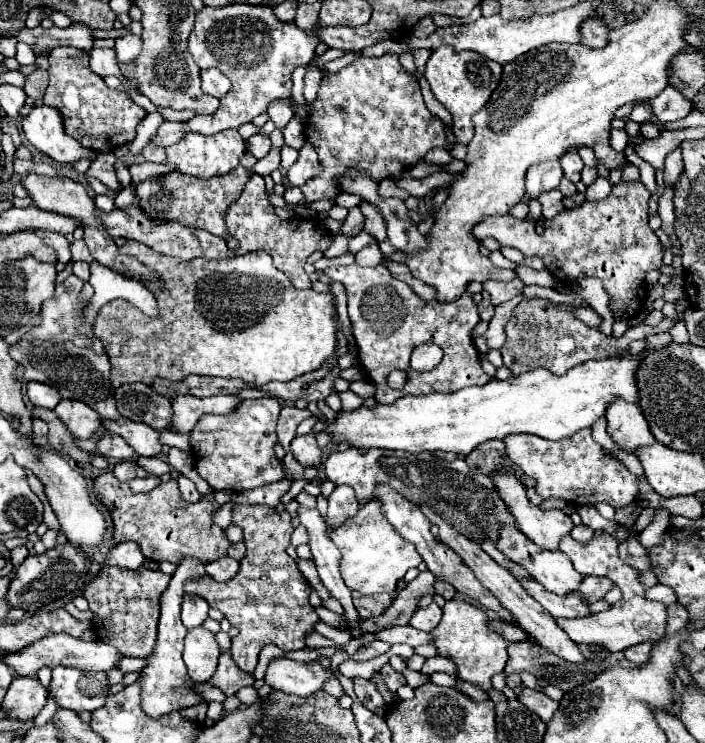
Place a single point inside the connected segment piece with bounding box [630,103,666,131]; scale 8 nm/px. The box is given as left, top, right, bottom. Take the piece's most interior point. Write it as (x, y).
(641, 113)

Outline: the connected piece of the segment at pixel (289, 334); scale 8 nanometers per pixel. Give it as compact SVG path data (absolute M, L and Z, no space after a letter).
M128 241L120 247L122 255L138 259L142 265L158 275L156 283L144 285L154 293L158 303L158 317L148 317L132 303L114 299L106 303L94 321L94 335L100 337L112 363L112 385L146 383L152 385L156 377L168 381L182 381L186 375L210 375L224 379L244 379L250 387L260 387L270 381L290 381L298 375L310 373L336 351L336 323L330 293L316 293L314 289L298 291L290 279L272 265L272 257L264 251L246 253L232 259L192 259L180 261L152 251L150 247Z

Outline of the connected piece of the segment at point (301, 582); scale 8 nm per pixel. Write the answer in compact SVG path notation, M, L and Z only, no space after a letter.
M232 503L232 525L242 527L246 545L246 555L240 561L240 571L236 577L226 583L218 583L204 575L200 579L186 581L184 591L204 597L210 607L222 611L230 625L240 631L232 639L230 653L242 671L252 673L258 665L262 645L272 643L282 651L304 649L304 637L314 631L312 625L318 621L318 615L308 603L310 585L298 571L296 561L286 553L294 530L292 523L282 521L280 515L276 515L268 505Z

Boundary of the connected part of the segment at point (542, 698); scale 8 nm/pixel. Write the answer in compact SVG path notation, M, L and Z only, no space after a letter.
M528 687L522 689L518 699L522 701L522 705L526 705L530 711L534 711L546 723L552 719L554 711L558 709L558 701L552 701L546 693L536 691L536 689L528 689Z

